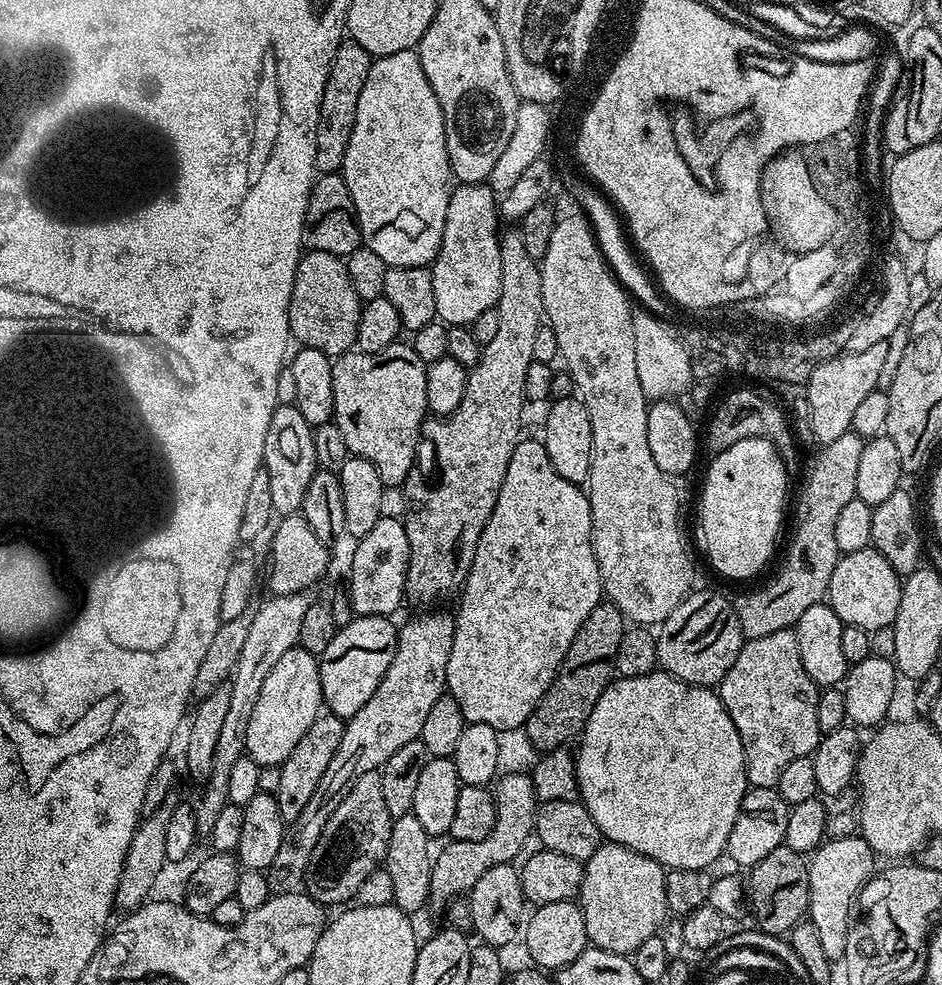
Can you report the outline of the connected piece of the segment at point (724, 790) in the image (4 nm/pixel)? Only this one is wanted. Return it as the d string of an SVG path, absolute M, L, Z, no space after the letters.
M663 670L647 672L644 676L620 676L613 679L607 690L598 698L594 710L590 710L590 718L586 722L582 735L579 737L580 752L575 753L576 777L580 787L578 797L586 806L590 818L598 822L598 830L605 841L621 844L646 858L663 864L665 869L702 868L715 862L719 856L725 855L730 830L734 830L734 822L738 818L738 810L742 806L742 798L749 790L746 774L746 758L742 750L742 738L738 738L738 730L734 730L734 722L730 722L730 714L726 714L726 706L720 701L719 695L711 687L698 684L687 684L669 676Z

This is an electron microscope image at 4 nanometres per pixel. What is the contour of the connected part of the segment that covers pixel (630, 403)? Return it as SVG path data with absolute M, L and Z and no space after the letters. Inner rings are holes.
M583 214L575 215L561 215L557 219L554 234L550 234L550 247L546 249L544 259L539 261L540 285L542 286L542 302L544 303L546 322L554 330L554 334L558 334L559 359L562 364L564 360L565 366L568 367L568 372L572 375L573 382L576 383L577 390L575 389L575 391L578 393L578 398L586 406L586 414L590 414L592 437L590 438L590 470L588 471L586 491L592 511L592 549L600 567L603 595L611 603L616 604L620 613L633 625L659 626L694 588L694 584L692 584L692 556L688 553L687 546L684 545L683 534L680 533L680 496L676 493L676 488L672 485L675 483L670 477L662 470L658 470L658 465L654 463L654 457L650 455L650 442L646 442L646 418L650 401L642 390L642 382L638 382L638 366L634 362L633 301L624 285L616 279L612 269L608 267L608 262L604 259L604 252L596 243L596 234L592 231L591 224L588 223L588 217Z

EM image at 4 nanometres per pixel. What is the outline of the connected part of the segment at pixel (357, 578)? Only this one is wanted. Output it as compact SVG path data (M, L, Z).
M391 514L381 516L379 522L374 525L374 530L366 534L361 540L355 541L356 549L352 552L352 569L348 572L348 589L346 595L352 605L356 616L386 616L391 617L392 612L400 608L400 603L405 603L406 578L408 577L408 563L410 562L410 542L406 538L403 519L396 520Z

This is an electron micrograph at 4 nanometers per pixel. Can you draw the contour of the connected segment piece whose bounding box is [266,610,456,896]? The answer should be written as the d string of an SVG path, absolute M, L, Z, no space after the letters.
M436 610L421 611L424 613L417 620L399 625L396 653L394 662L390 662L390 670L386 670L378 690L370 694L370 702L366 702L358 714L347 717L342 742L338 742L338 750L334 750L334 758L330 758L330 766L326 766L326 774L322 774L322 782L318 782L314 798L310 798L302 814L285 827L282 846L278 846L278 854L266 870L273 894L281 896L295 892L305 883L314 846L318 846L318 838L322 838L322 830L326 830L326 822L330 822L330 814L338 810L338 802L342 802L349 786L362 774L382 769L392 754L417 739L422 722L426 722L434 702L445 695L448 683L446 666L450 662L456 618L451 611L432 611Z

